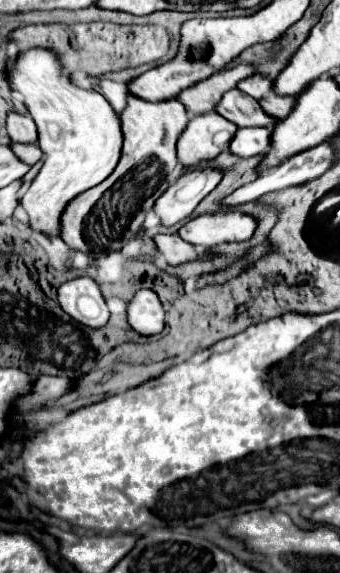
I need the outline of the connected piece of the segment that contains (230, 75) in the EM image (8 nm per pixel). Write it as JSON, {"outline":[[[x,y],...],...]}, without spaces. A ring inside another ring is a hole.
{"outline":[[[238,64],[236,68],[216,72],[210,78],[186,88],[184,92],[180,92],[178,100],[184,104],[186,112],[192,116],[208,114],[214,110],[214,106],[220,102],[226,90],[232,90],[242,78],[250,74],[254,74],[254,68],[250,64]]]}

